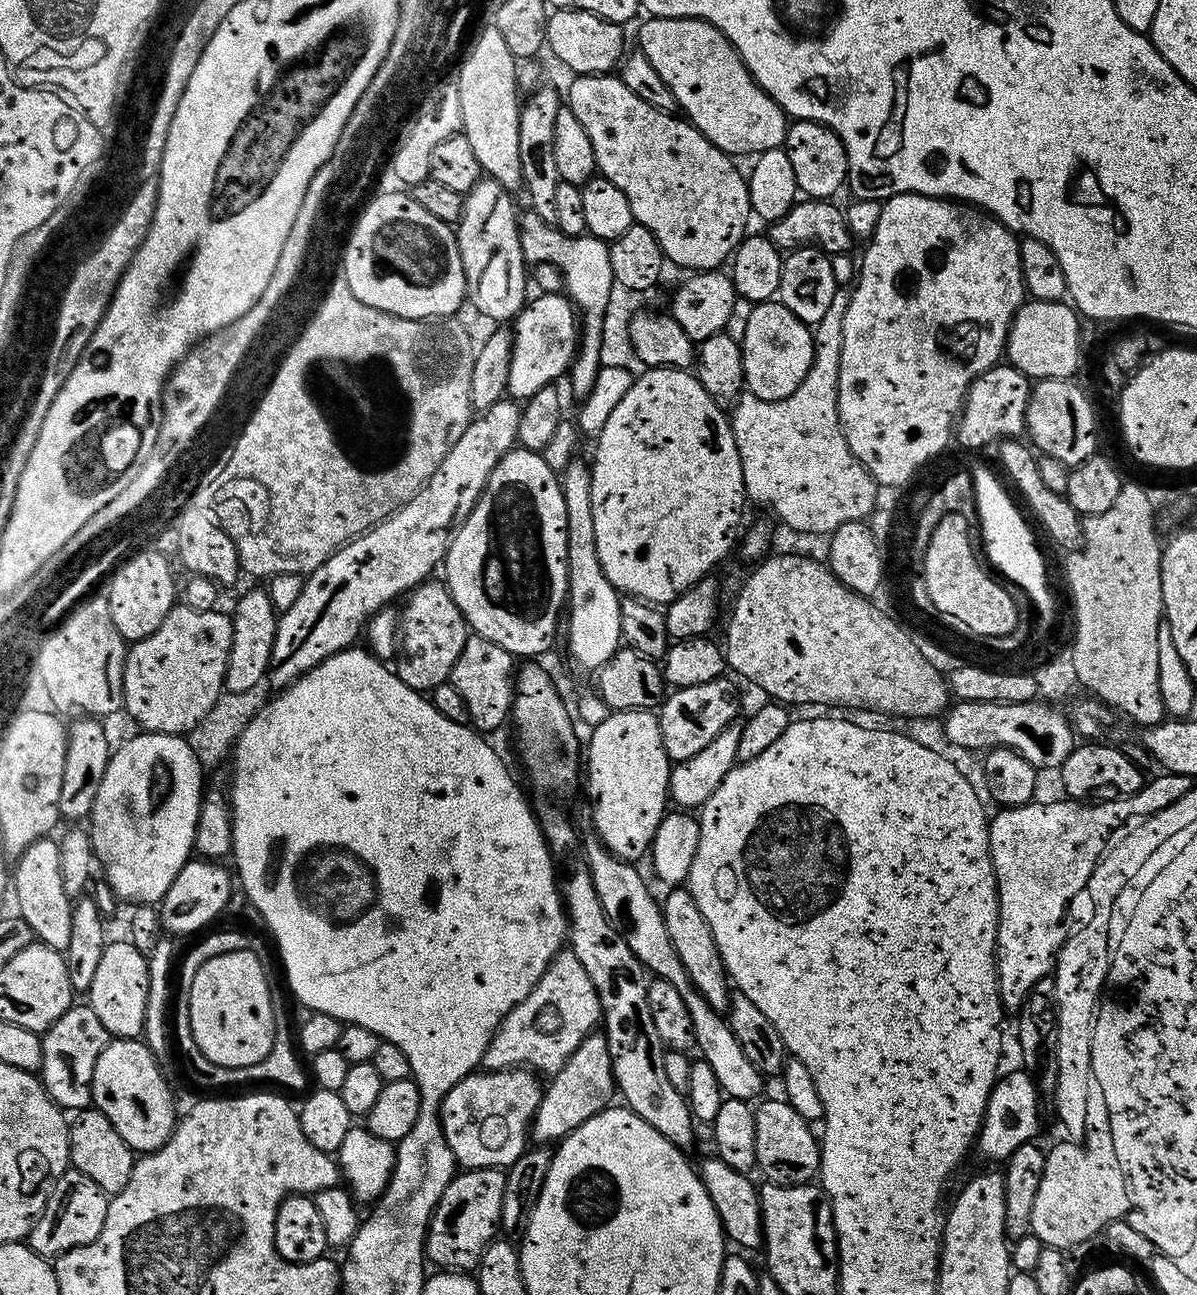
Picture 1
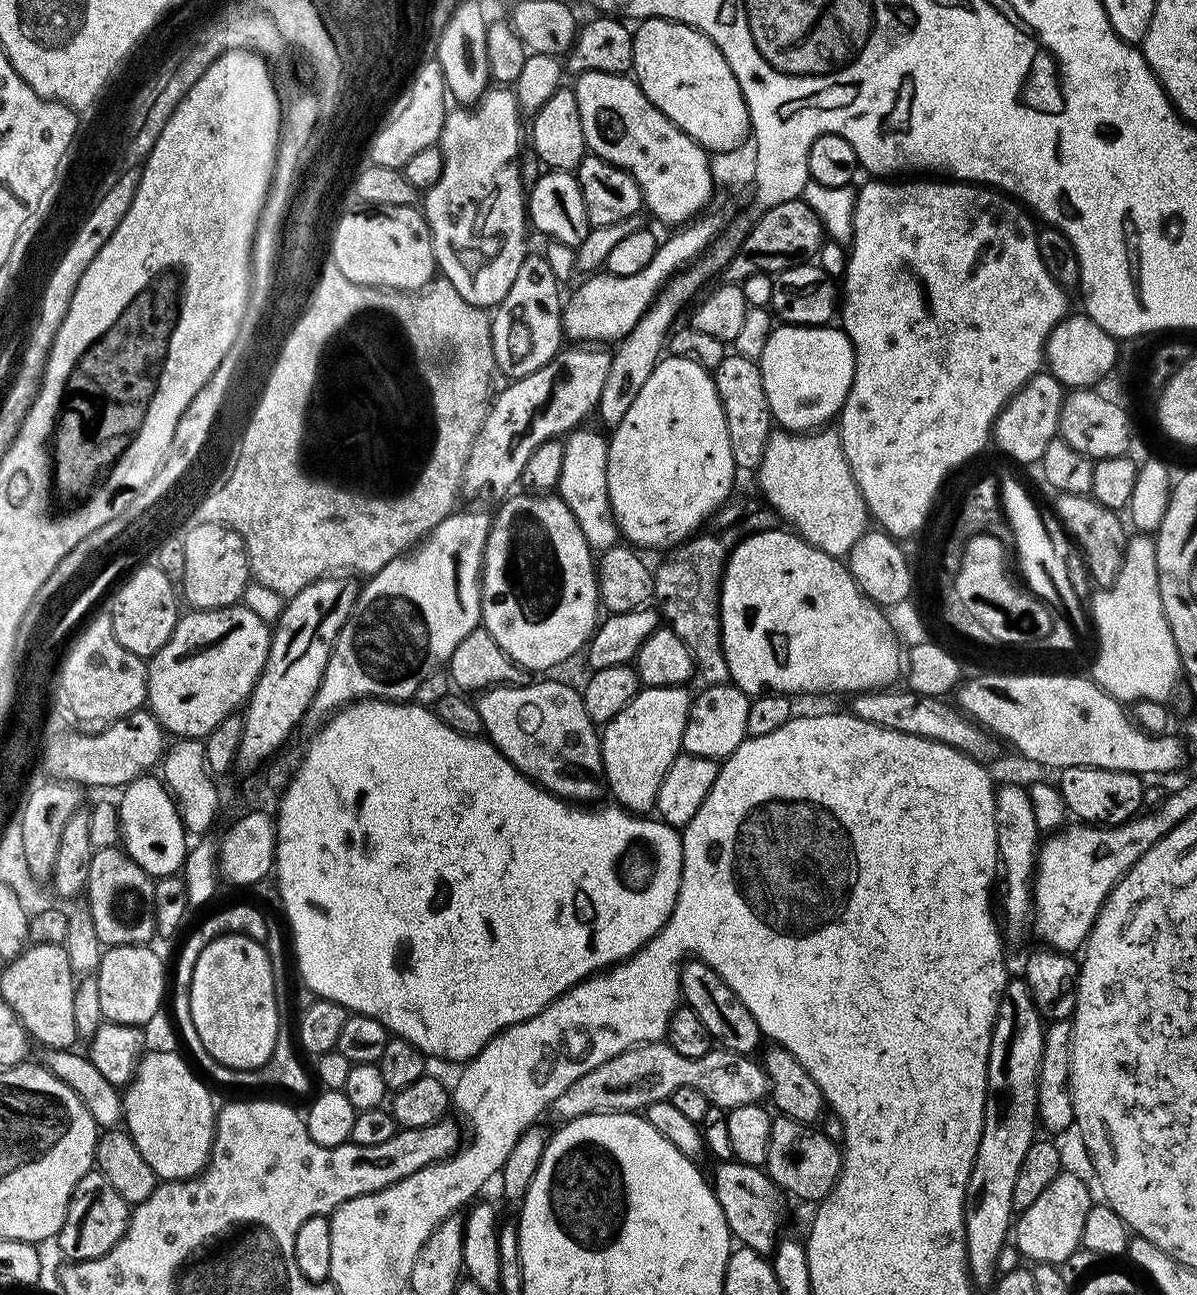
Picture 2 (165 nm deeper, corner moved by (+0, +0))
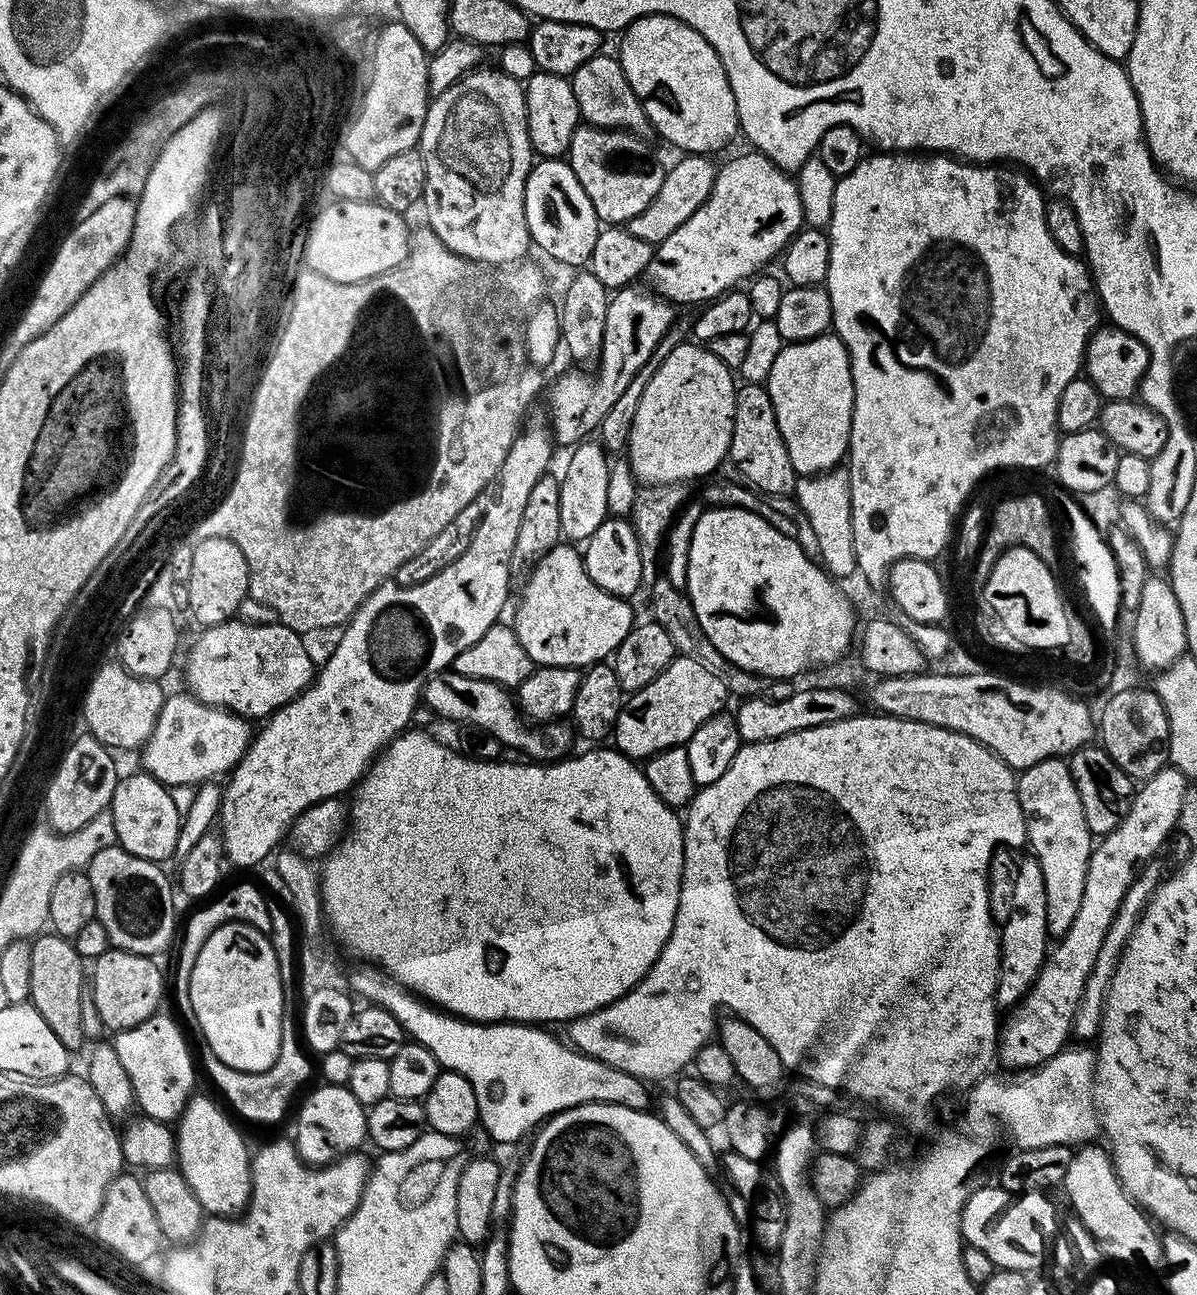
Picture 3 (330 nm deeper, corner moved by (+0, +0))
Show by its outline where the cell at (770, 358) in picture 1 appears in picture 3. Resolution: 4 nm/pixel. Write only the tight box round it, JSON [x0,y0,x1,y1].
[766,334,854,477]

